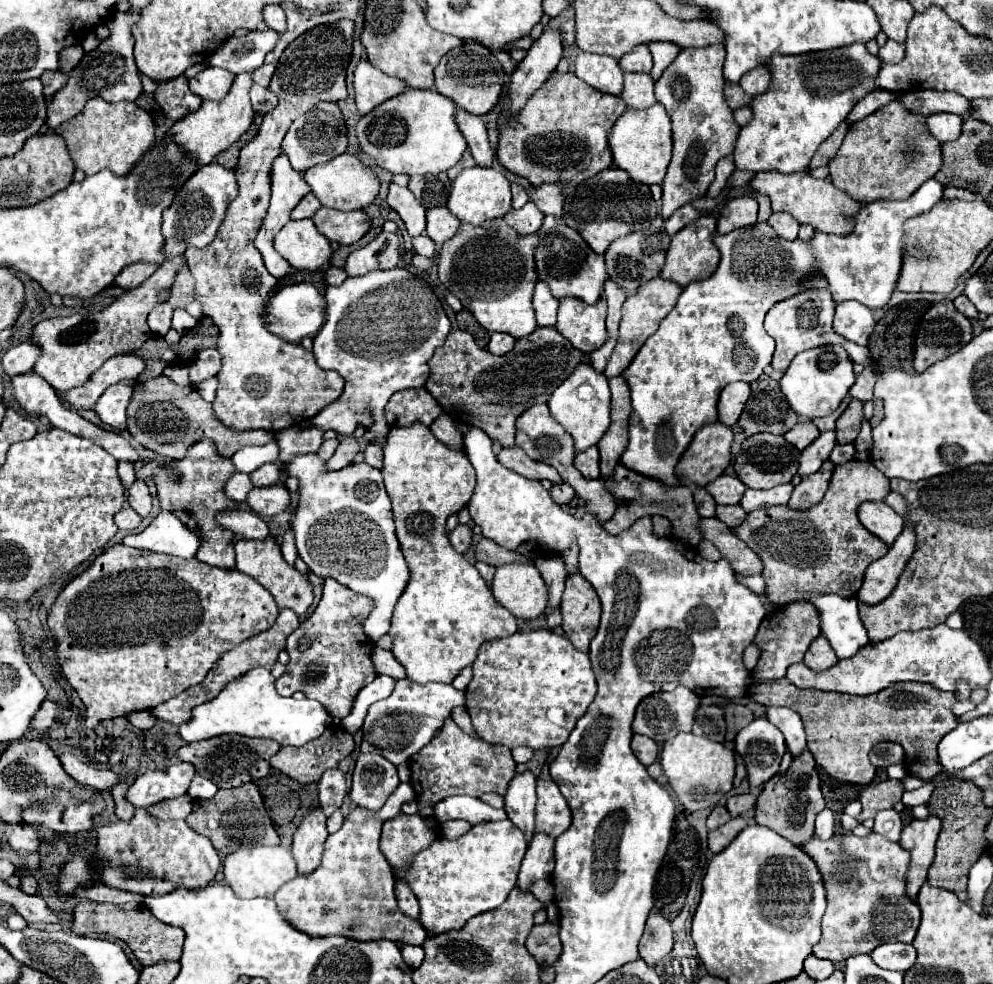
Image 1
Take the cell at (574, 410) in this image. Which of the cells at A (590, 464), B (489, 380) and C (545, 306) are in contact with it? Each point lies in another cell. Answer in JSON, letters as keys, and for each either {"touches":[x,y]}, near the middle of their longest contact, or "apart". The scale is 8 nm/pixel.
{"A":{"touches":[586,449]},"B":{"touches":[562,381]},"C":"apart"}

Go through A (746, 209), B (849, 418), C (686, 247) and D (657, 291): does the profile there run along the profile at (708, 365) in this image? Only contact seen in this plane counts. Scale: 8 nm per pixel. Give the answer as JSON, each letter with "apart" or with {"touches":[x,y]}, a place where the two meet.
{"A":{"touches":[737,228]},"B":"apart","C":{"touches":[717,264]},"D":{"touches":[652,334]}}

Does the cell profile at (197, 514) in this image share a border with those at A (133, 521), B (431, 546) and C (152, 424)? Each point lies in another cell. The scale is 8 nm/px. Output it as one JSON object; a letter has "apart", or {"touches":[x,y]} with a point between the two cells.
{"A":"apart","B":"apart","C":{"touches":[199,440]}}

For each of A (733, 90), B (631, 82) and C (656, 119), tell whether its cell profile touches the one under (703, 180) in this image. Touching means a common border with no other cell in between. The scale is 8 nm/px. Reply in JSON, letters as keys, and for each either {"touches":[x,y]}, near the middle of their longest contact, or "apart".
{"A":{"touches":[725,98]},"B":{"touches":[653,91]},"C":{"touches":[671,137]}}

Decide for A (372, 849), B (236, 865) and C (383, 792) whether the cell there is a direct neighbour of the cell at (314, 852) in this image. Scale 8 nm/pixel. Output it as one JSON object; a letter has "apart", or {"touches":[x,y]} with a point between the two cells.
{"A":{"touches":[321,859]},"B":{"touches":[294,860]},"C":"apart"}

